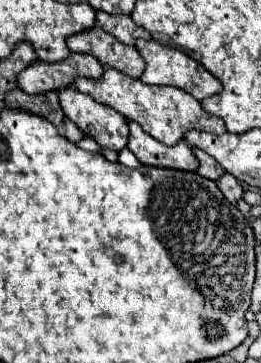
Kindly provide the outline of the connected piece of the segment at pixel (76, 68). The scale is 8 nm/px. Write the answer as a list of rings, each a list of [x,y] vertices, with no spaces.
[[[71,54],[67,60],[57,64],[45,64],[41,60],[33,62],[19,74],[19,88],[27,94],[39,92],[59,92],[69,88],[75,78],[85,76],[97,80],[103,74],[103,66],[91,54]]]

